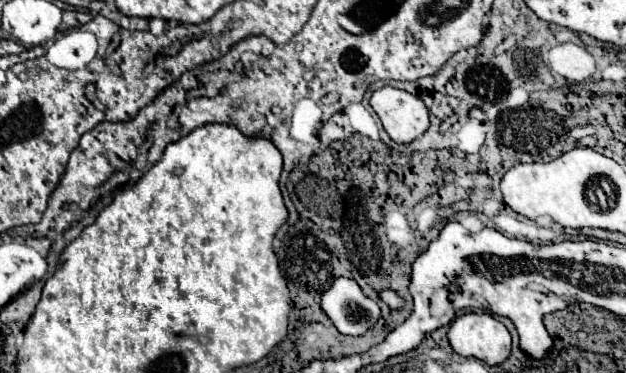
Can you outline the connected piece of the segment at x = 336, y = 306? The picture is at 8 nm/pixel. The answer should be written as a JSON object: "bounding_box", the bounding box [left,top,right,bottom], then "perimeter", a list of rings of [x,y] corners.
{"bounding_box":[322,277,380,335],"perimeter":[[[344,277],[322,295],[322,311],[344,335],[364,335],[380,317],[376,301],[368,299],[356,281]]]}

